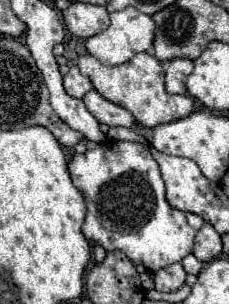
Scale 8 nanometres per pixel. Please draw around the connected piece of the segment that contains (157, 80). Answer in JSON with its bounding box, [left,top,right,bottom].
[77,52,193,128]

